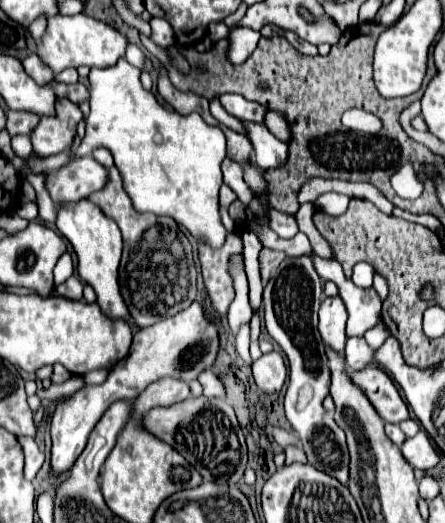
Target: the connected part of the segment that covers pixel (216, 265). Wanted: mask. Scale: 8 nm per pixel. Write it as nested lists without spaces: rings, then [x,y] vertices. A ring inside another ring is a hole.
[[[234,231],[230,233],[222,249],[202,249],[200,245],[198,251],[200,251],[200,263],[202,263],[202,277],[204,277],[208,295],[212,299],[212,305],[220,315],[226,315],[228,305],[234,299],[232,277],[228,273],[228,259],[232,253],[242,253],[242,241]]]

